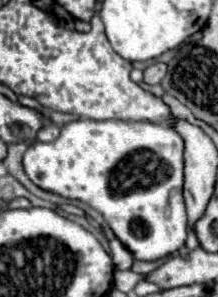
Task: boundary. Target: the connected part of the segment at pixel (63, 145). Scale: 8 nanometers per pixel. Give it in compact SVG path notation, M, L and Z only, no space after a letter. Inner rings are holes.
M75 120L69 122L61 128L61 134L57 140L45 144L45 142L33 142L25 156L23 156L23 166L27 176L31 178L33 184L37 184L39 188L47 190L47 192L55 192L63 198L69 200L79 200L89 204L91 208L99 210L107 222L107 226L115 232L115 236L121 240L121 244L133 254L135 260L159 260L165 258L177 250L183 248L185 238L187 238L187 214L185 214L185 202L183 202L183 146L185 142L181 140L181 136L171 128L171 126L163 126L163 124L153 124L153 122L125 122L125 120Z

